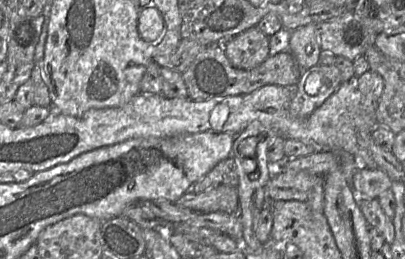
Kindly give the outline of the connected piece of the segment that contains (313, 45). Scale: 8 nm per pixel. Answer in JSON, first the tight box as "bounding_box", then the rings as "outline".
{"bounding_box":[289,24,322,70],"outline":[[[308,24],[292,31],[289,49],[304,70],[318,65],[322,49],[317,39],[317,25]]]}

